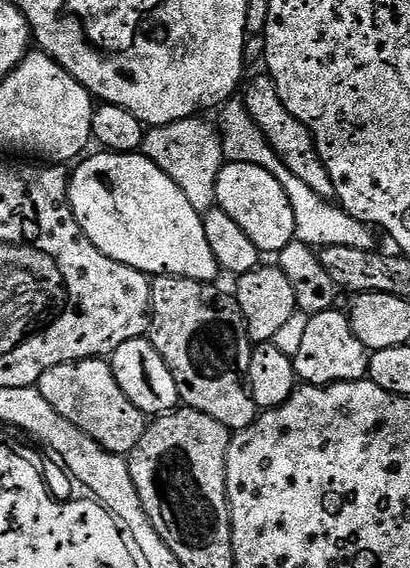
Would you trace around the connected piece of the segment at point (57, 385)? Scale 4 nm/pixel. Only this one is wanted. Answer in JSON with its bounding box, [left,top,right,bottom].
[36,358,148,456]

